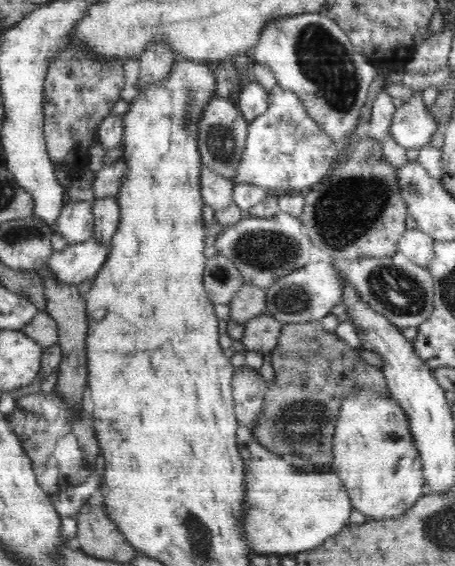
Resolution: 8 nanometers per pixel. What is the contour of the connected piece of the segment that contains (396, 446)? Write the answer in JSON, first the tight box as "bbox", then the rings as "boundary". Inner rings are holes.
{"bbox":[333,389,426,519],"boundary":[[[370,389],[353,391],[349,397],[341,401],[333,438],[333,472],[341,478],[352,507],[357,511],[375,519],[389,519],[409,511],[409,507],[413,507],[413,503],[426,494],[423,466],[418,449],[412,440],[408,415],[405,415],[391,396],[384,397]]]}

